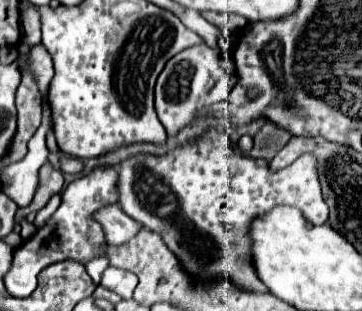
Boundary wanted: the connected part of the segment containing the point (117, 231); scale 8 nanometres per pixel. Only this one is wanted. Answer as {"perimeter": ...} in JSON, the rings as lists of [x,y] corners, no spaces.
{"perimeter":[[[107,205],[101,207],[93,219],[103,227],[105,241],[111,245],[121,245],[127,243],[129,237],[133,237],[139,231],[139,223],[125,215],[119,205]]]}

